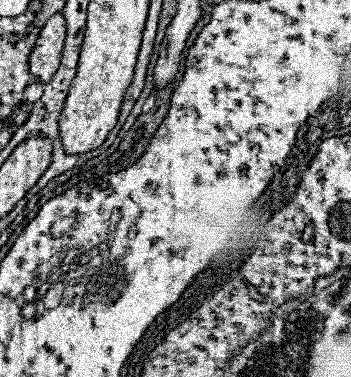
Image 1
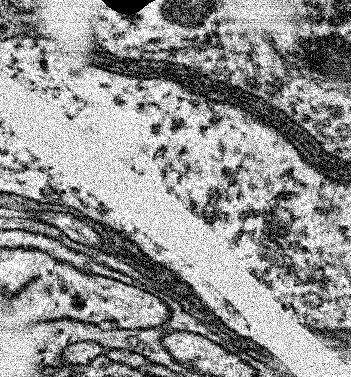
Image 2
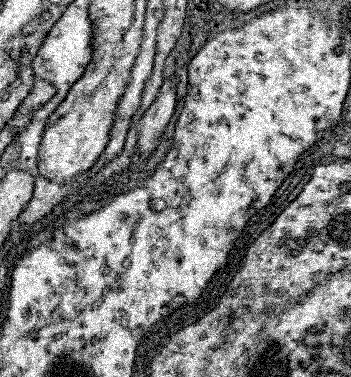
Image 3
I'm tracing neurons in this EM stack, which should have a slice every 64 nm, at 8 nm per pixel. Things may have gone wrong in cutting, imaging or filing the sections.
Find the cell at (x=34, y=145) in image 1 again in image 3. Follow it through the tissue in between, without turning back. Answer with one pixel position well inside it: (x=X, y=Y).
(x=8, y=201)

